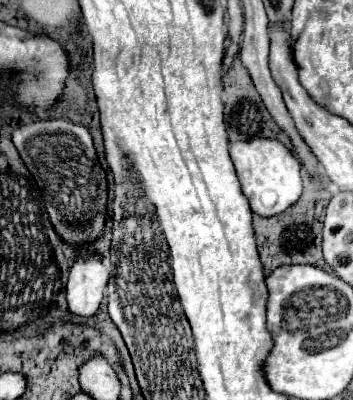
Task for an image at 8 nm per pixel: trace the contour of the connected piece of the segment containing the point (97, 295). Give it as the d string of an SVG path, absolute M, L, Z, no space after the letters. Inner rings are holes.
M86 255L70 269L66 283L68 311L78 317L92 317L98 313L108 283L108 271L98 255Z

